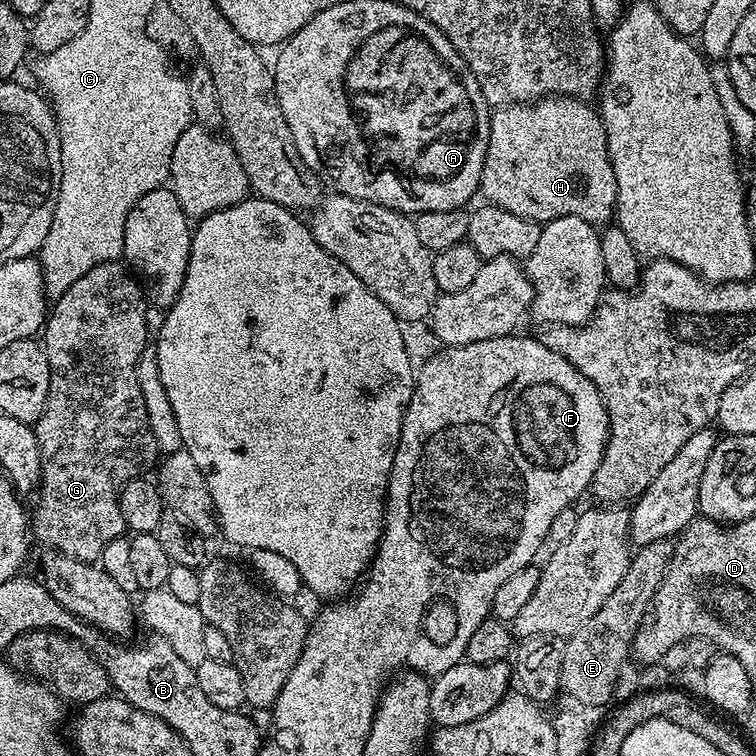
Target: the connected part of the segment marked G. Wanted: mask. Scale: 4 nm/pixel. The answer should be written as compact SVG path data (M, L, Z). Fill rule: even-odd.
M107 260L105 264L94 266L90 271L77 275L68 285L68 289L59 293L55 297L56 305L52 308L52 313L42 324L42 347L46 358L50 362L50 390L46 398L46 406L42 414L36 419L34 431L38 450L40 451L40 486L38 497L40 505L34 512L34 536L41 540L41 545L55 548L57 552L73 556L79 560L89 562L99 561L101 554L114 542L114 538L125 535L124 519L120 509L120 491L129 484L130 481L143 477L148 467L157 463L161 455L158 442L154 438L154 430L150 428L150 418L146 414L146 398L142 398L142 386L138 382L136 367L140 361L140 355L144 349L149 347L148 340L148 312L150 305L144 295L143 288L140 287L135 275L123 263Z

